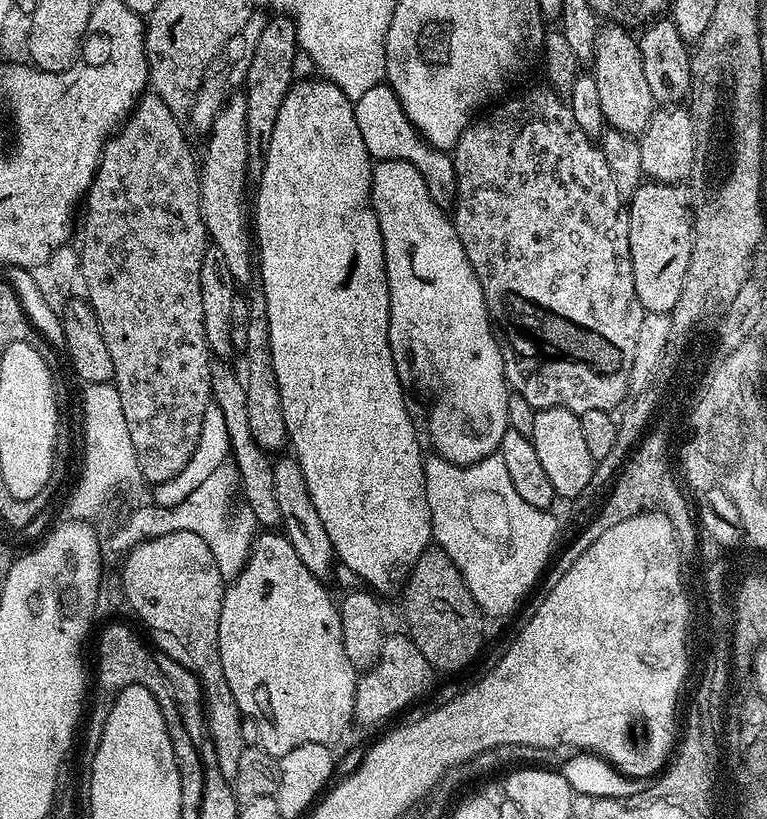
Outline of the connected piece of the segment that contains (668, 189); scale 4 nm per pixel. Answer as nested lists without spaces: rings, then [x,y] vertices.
[[[649,179],[641,182],[627,205],[630,254],[634,266],[636,297],[645,312],[670,310],[675,306],[690,266],[693,244],[693,198],[683,183]]]

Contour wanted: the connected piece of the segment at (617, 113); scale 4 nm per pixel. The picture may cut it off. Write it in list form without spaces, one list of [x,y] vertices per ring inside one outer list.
[[[615,22],[601,27],[596,36],[596,53],[590,61],[590,75],[598,82],[598,98],[602,101],[602,114],[613,129],[629,134],[643,133],[651,120],[654,101],[650,94],[650,85],[646,82],[646,70],[642,70],[642,54],[635,35],[631,36],[627,27]]]

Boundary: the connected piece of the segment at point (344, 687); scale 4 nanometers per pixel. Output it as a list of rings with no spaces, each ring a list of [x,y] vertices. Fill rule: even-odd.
[[[264,530],[259,533],[253,539],[252,549],[248,551],[248,561],[246,562],[246,566],[241,572],[236,576],[236,579],[231,581],[225,587],[224,590],[224,601],[222,602],[222,618],[218,618],[218,654],[222,654],[222,671],[226,674],[226,682],[230,682],[230,691],[234,693],[234,702],[238,702],[238,706],[240,707],[241,713],[245,717],[248,716],[250,719],[256,723],[256,736],[258,739],[259,747],[265,748],[271,756],[274,757],[282,757],[286,754],[290,754],[290,750],[298,750],[298,746],[306,746],[307,744],[327,744],[331,745],[333,743],[332,740],[336,740],[340,735],[343,734],[344,731],[348,728],[348,723],[353,723],[354,717],[352,715],[352,711],[354,710],[354,702],[356,701],[356,681],[358,679],[358,673],[356,667],[352,665],[350,662],[350,658],[346,658],[346,646],[342,646],[342,622],[340,621],[340,610],[337,604],[337,601],[332,600],[332,596],[327,592],[325,581],[318,579],[314,576],[314,574],[310,574],[310,570],[306,570],[305,563],[298,558],[297,551],[294,550],[294,547],[291,546],[287,537],[284,535],[283,531],[280,530]]]

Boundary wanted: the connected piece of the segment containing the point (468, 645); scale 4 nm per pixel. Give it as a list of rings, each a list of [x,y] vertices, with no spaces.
[[[435,546],[427,548],[408,575],[408,583],[402,589],[403,596],[404,616],[409,624],[407,635],[412,637],[437,673],[456,672],[479,654],[486,620],[450,554]]]

